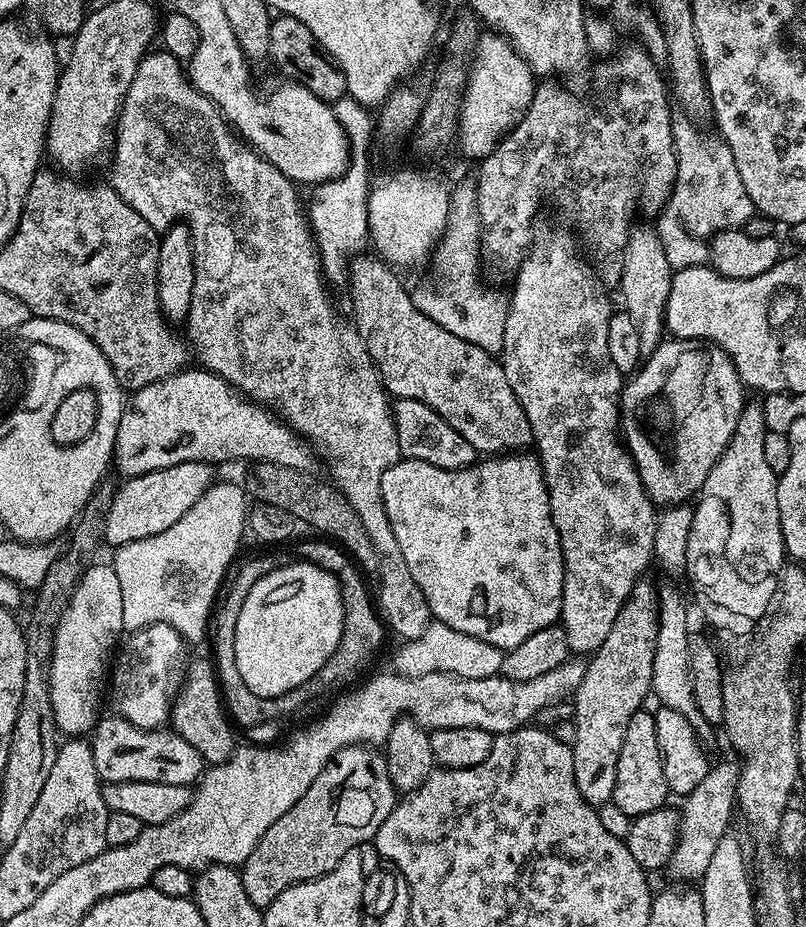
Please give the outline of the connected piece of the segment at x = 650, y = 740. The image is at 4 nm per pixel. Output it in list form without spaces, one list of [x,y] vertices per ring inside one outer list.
[[[638,711],[626,726],[626,738],[622,738],[622,754],[618,754],[618,782],[614,786],[611,803],[616,804],[622,814],[631,817],[650,814],[650,810],[665,807],[667,800],[664,799],[669,799],[670,793],[666,786],[666,774],[662,774],[663,765],[662,754],[658,750],[658,730],[654,727],[654,715]]]

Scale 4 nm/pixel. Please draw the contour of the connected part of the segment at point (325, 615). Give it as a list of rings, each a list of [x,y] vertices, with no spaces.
[[[284,562],[280,567],[265,572],[262,578],[258,578],[258,582],[254,582],[254,586],[250,586],[250,594],[246,594],[246,598],[242,602],[242,610],[238,610],[238,626],[234,626],[234,662],[238,666],[238,674],[242,674],[242,682],[246,682],[246,686],[250,686],[250,690],[260,697],[284,696],[286,693],[302,687],[303,684],[307,684],[310,678],[314,678],[318,674],[318,670],[322,670],[322,666],[326,666],[326,662],[332,657],[342,638],[344,607],[342,606],[339,580],[334,574],[322,570],[317,564],[303,563],[288,564],[288,562]]]

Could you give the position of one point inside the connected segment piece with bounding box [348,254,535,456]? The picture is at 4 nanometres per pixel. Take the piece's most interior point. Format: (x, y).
(417, 360)

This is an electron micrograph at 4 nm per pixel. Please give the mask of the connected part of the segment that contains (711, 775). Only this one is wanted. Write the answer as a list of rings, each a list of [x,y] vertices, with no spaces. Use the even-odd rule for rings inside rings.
[[[731,758],[725,764],[709,767],[706,778],[691,794],[683,797],[684,808],[680,813],[680,837],[676,843],[674,854],[668,860],[667,875],[673,876],[676,882],[696,882],[701,879],[710,866],[710,858],[714,858],[714,849],[724,836],[729,835],[728,823],[732,820],[732,811],[737,811],[736,791],[740,781],[741,761]]]

